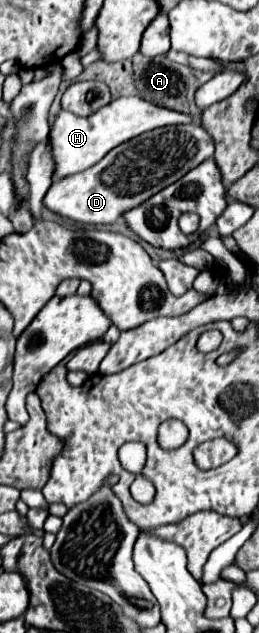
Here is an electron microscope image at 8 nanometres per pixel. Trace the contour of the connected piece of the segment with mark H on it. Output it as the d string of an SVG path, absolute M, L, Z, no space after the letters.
M138 96L116 98L86 118L60 110L48 136L52 146L52 160L54 160L54 180L62 180L66 176L88 170L90 166L100 162L112 148L140 136L142 132L170 124L184 124L184 122L192 122L192 118L184 116L182 112L172 112L168 108L160 108L156 104L144 102Z

